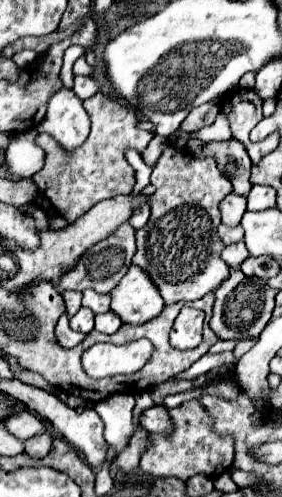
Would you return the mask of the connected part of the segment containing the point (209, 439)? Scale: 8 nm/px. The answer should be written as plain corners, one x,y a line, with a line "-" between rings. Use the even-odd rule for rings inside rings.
193,399
187,401
175,409
169,409
169,417
173,423
173,431
169,435
161,433
149,433
149,447
141,455
139,467
143,473
151,473
155,477
177,477
181,481
187,481
189,477
203,473
203,475
221,475
231,469
233,463
233,437
223,435
219,437
213,431
211,419
207,411

